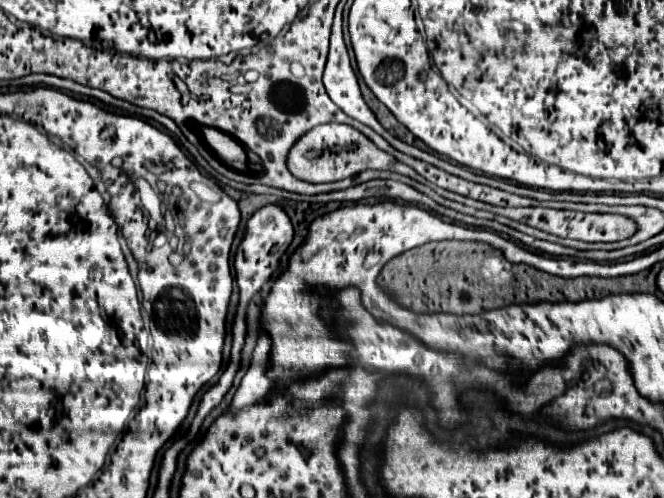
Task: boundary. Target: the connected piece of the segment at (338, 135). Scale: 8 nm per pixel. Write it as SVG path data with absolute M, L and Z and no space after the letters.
M320 124L320 126L314 126L312 130L308 130L290 148L288 158L286 158L286 168L298 180L314 182L314 184L352 178L352 176L356 176L356 174L360 174L362 170L368 170L368 168L400 172L400 174L406 174L410 178L426 184L426 180L418 172L414 172L410 166L398 162L394 156L380 150L372 140L368 140L362 132L358 132L356 128L352 128L348 124Z

